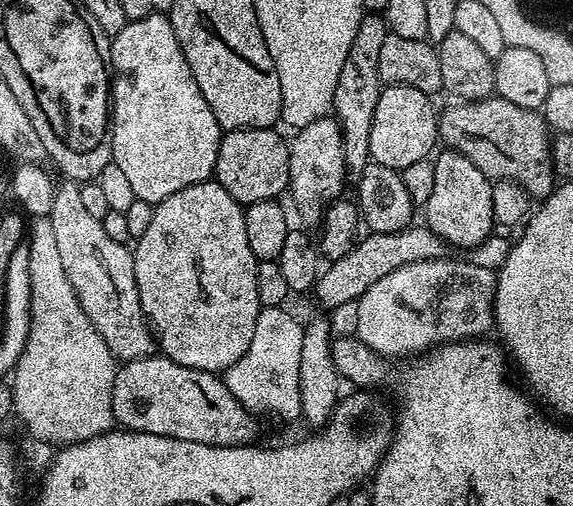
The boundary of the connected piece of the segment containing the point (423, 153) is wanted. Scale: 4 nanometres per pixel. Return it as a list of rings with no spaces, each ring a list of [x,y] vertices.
[[[384,86],[377,97],[377,109],[373,109],[373,129],[369,129],[371,159],[402,173],[407,166],[428,158],[440,142],[439,115],[431,102],[432,96],[421,89]]]

